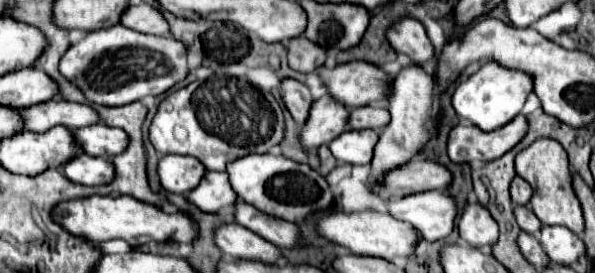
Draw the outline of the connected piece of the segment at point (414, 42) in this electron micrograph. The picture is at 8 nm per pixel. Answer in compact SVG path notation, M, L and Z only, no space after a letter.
M403 16L395 24L391 24L385 32L391 48L399 54L409 54L415 64L431 60L435 56L435 48L431 46L425 28L419 20Z

